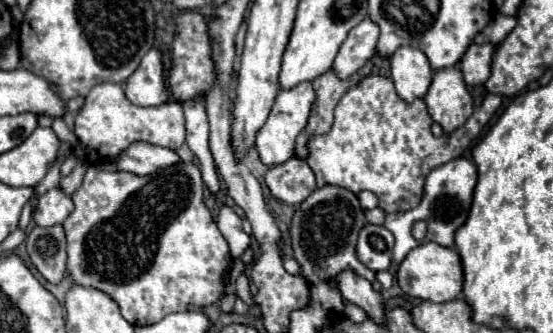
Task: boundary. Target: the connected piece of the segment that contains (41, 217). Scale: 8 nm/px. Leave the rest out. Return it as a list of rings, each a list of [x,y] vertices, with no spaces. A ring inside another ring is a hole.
[[[59,186],[47,190],[39,196],[33,220],[37,226],[55,226],[61,224],[73,212],[73,200]]]

